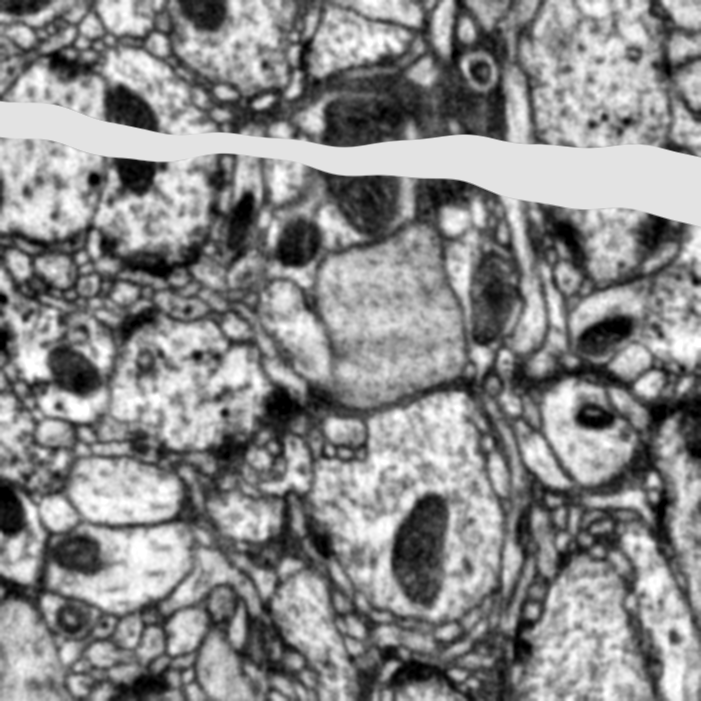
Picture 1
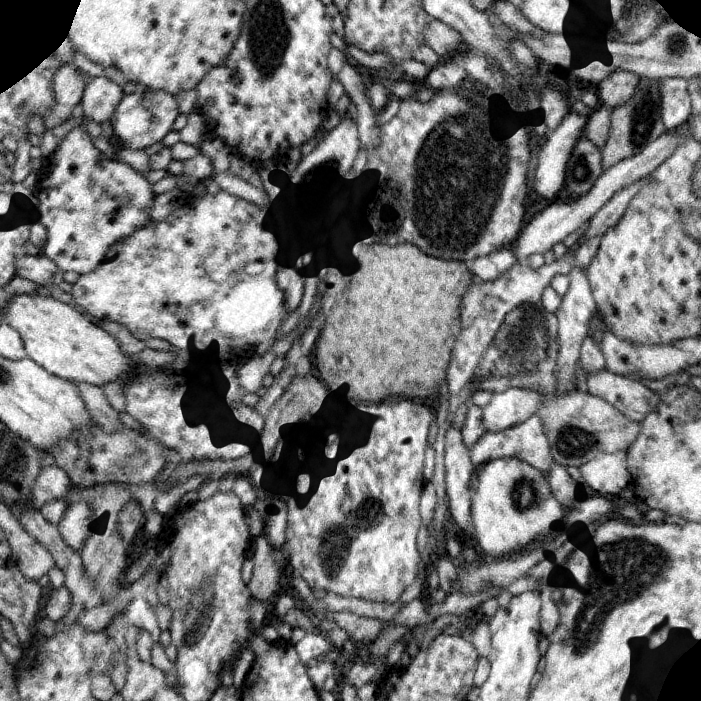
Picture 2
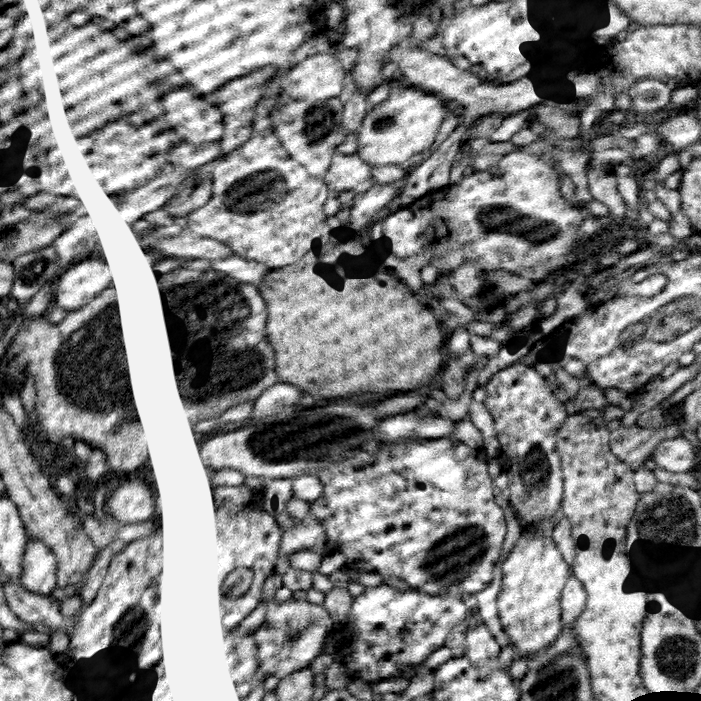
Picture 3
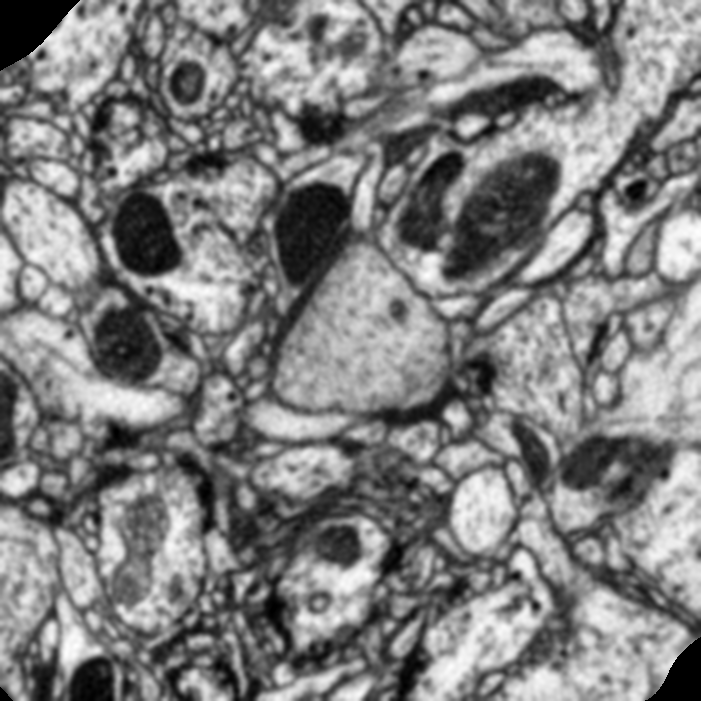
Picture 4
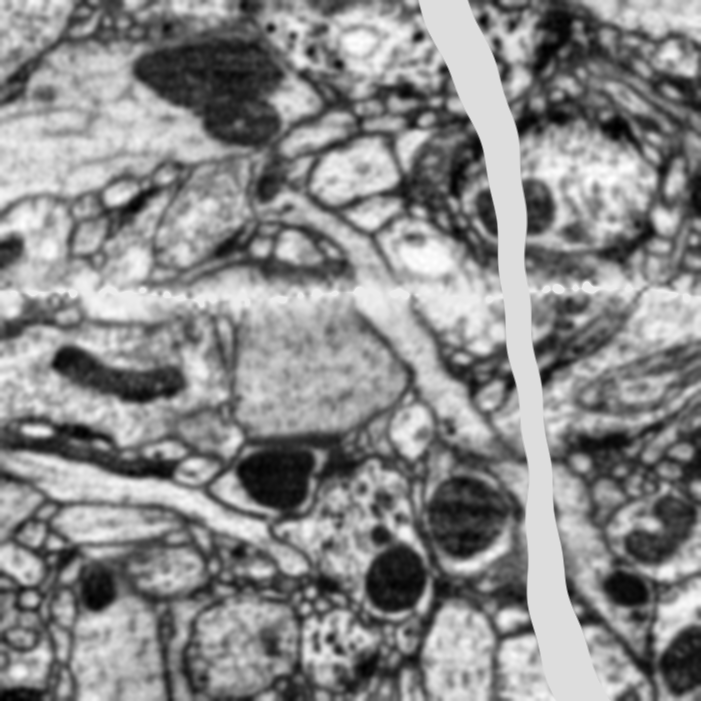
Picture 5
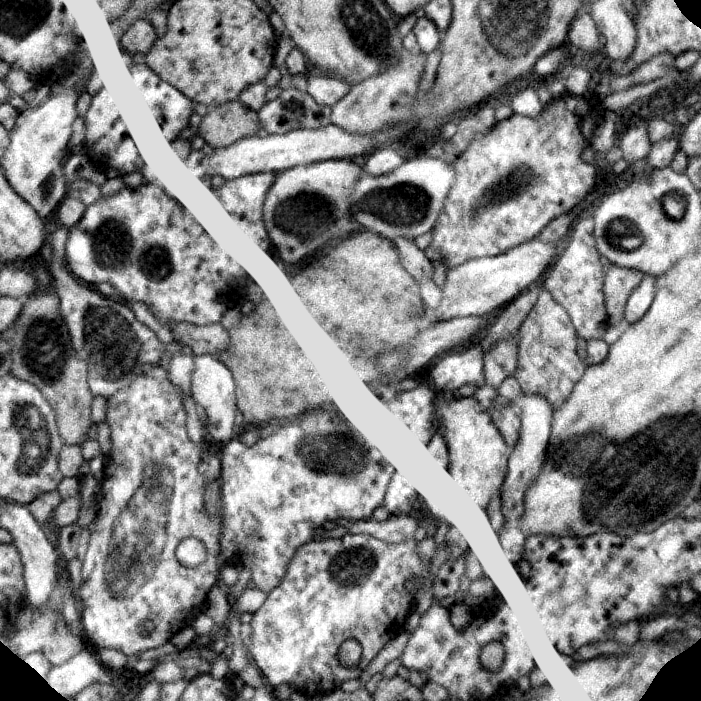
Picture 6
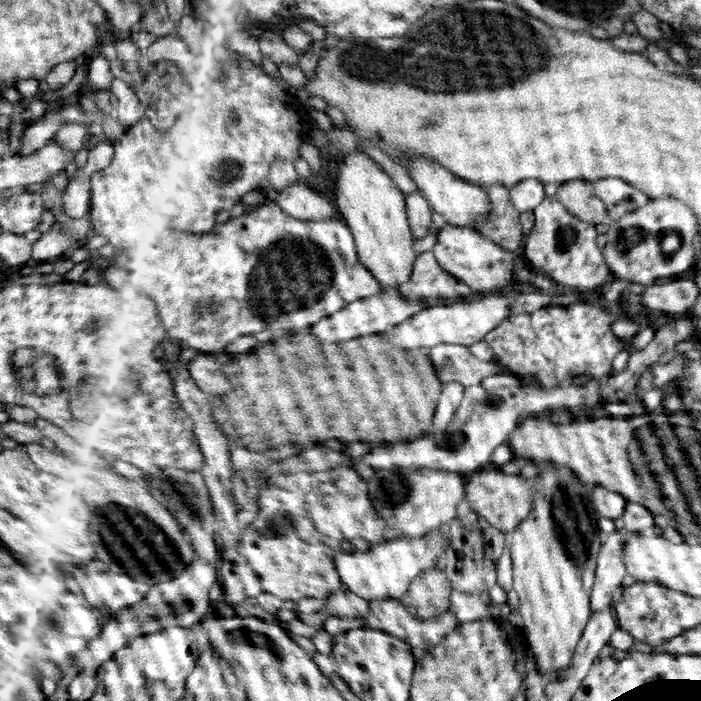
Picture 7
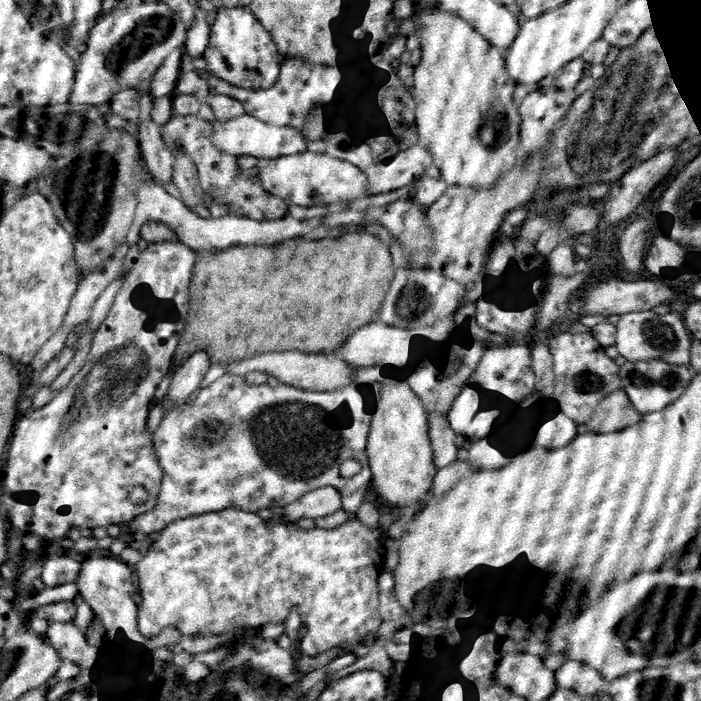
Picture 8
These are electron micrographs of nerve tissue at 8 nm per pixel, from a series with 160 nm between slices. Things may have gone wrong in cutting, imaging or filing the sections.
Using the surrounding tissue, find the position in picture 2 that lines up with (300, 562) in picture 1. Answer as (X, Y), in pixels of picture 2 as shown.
(235, 495)

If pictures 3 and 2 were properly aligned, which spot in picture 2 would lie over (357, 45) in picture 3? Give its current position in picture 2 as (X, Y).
(603, 510)

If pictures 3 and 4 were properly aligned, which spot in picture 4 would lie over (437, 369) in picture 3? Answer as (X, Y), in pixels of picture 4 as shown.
(289, 378)

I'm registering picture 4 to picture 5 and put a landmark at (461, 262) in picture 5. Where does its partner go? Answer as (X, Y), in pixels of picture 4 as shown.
(353, 495)

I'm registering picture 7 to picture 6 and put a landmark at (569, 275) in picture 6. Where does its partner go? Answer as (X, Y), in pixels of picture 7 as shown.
(559, 255)

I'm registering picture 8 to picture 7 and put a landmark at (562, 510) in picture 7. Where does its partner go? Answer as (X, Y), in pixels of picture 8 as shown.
(484, 120)

